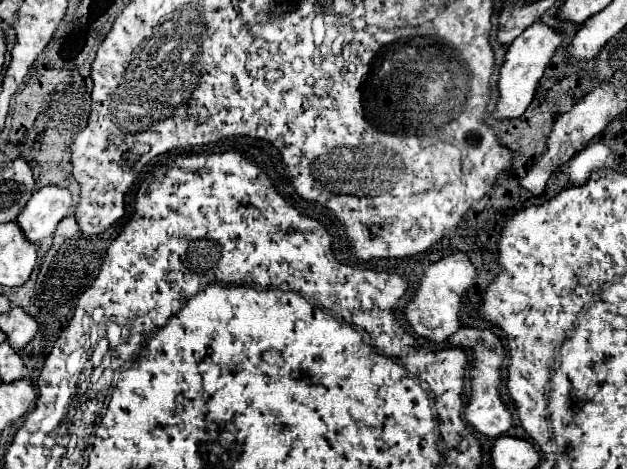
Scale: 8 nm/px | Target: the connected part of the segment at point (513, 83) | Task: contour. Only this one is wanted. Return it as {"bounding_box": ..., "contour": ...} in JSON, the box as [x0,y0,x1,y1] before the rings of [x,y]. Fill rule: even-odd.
{"bounding_box":[494,22,564,118],"contour":[[[534,22],[532,26],[526,28],[524,34],[520,34],[506,52],[504,64],[500,68],[500,80],[498,80],[498,90],[500,90],[500,100],[496,104],[494,116],[496,118],[516,118],[522,116],[528,104],[534,98],[534,90],[538,86],[538,80],[542,78],[550,58],[556,54],[558,46],[564,42],[564,32],[558,32],[556,28],[544,24],[544,22]]]}

